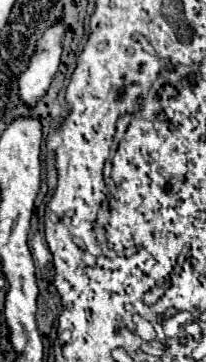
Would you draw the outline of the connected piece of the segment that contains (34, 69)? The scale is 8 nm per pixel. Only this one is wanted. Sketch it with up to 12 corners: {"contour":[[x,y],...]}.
{"contour":[[57,19],[37,39],[17,77],[27,107],[49,91],[61,63],[65,23]]}

